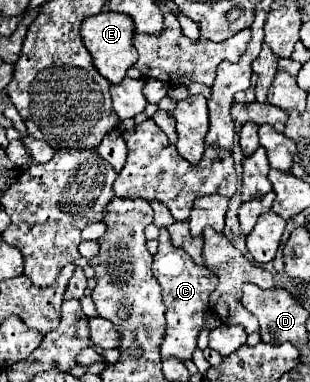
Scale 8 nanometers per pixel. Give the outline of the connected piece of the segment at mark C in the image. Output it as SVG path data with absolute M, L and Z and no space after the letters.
M160 228L158 236L158 252L152 262L152 274L156 276L158 284L162 286L162 300L166 304L166 334L160 346L162 358L178 358L186 362L192 358L196 350L196 338L204 324L204 314L208 308L208 296L216 288L216 274L206 266L196 266L192 258L188 258L186 250L180 250L170 244L168 228Z

